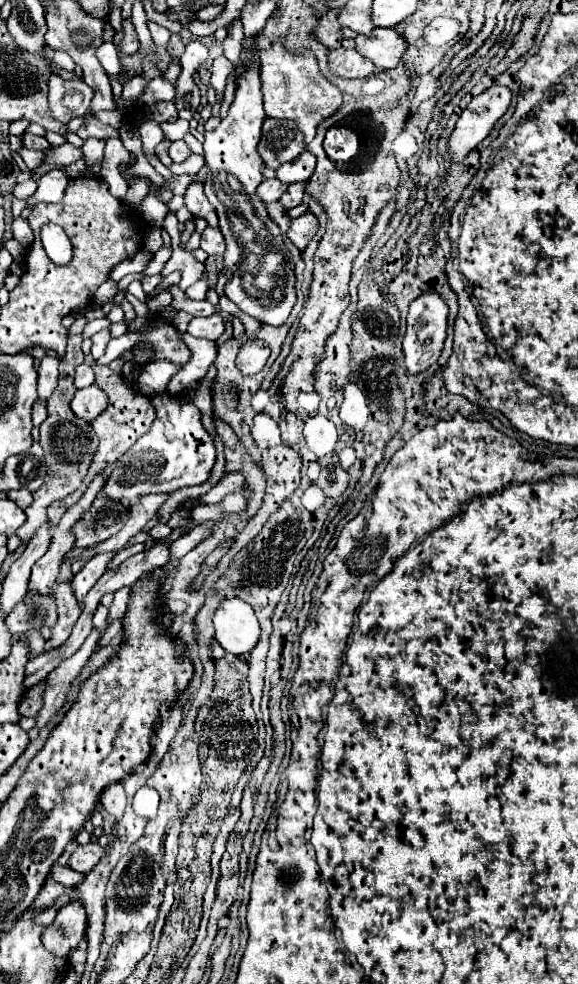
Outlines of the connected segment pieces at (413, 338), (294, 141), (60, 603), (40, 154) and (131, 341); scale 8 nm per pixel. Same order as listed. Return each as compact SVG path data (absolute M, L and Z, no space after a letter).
M426 292L420 298L416 298L410 304L410 312L408 312L408 320L406 320L406 334L402 340L402 352L404 352L404 364L406 364L406 372L418 374L424 372L428 366L432 366L444 346L444 338L446 338L446 322L448 322L448 306L444 304L444 300L438 294Z
M266 118L262 124L262 138L258 154L268 168L278 168L284 162L292 162L304 150L304 140L294 122Z
M70 582L58 584L54 598L56 598L56 608L58 608L58 620L50 628L52 634L50 634L50 638L46 640L46 646L44 646L46 652L62 646L68 640L68 636L70 636L70 632L72 632L78 616L80 616L80 608L78 608L78 602L72 594Z
M22 148L20 154L22 154L22 158L24 158L24 162L26 162L26 166L30 170L36 170L38 166L42 166L44 160L46 160L46 156L48 156L48 152L44 152L44 150L34 152L34 150L28 150L28 148Z
M128 332L118 338L112 338L108 343L105 355L96 361L100 365L108 365L112 360L120 357L125 350L133 349L140 340L138 332Z

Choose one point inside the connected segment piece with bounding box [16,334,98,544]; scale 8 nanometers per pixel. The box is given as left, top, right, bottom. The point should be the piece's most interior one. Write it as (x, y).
(69, 444)

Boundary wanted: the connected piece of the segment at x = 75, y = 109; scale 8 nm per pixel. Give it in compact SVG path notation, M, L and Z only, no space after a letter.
M50 78L48 82L50 92L50 110L52 116L64 124L68 124L72 118L82 116L90 108L90 100L94 96L94 90L84 80L62 80L62 78Z

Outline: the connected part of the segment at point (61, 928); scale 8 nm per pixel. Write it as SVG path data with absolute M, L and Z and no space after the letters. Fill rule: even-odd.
M68 902L62 906L54 918L54 922L44 930L42 944L60 958L68 958L68 954L80 944L84 938L84 908L80 902ZM60 934L60 940L56 940Z

